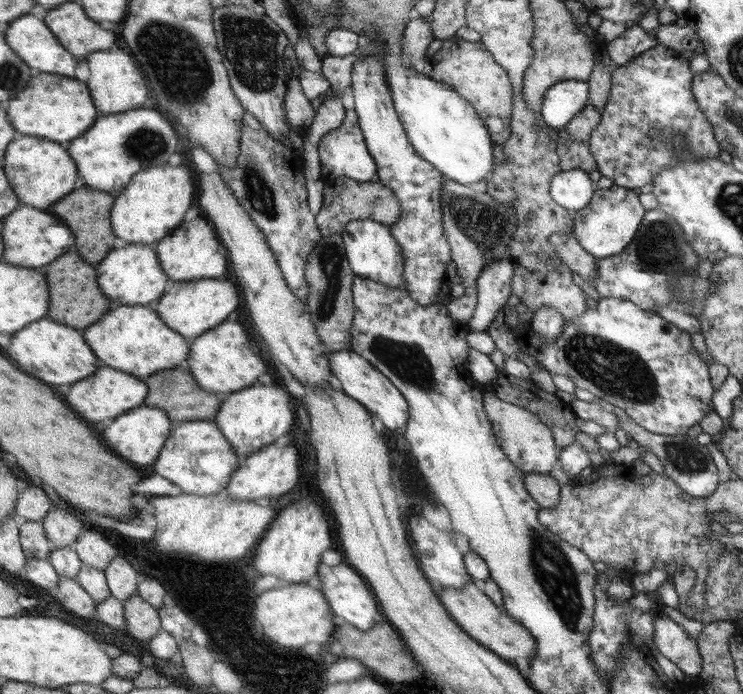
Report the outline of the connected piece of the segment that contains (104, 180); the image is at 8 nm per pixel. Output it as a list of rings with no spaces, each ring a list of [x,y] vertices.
[[[134,109],[122,113],[100,115],[88,132],[69,141],[67,150],[77,164],[80,184],[88,189],[113,195],[122,194],[133,178],[149,167],[167,164],[166,152],[178,150],[178,136],[170,122],[156,109]]]

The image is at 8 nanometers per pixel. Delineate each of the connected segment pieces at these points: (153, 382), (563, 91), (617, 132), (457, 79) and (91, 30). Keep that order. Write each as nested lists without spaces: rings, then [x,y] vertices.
[[[180,365],[173,369],[158,371],[145,377],[144,381],[149,387],[149,394],[145,398],[144,405],[165,410],[166,414],[169,415],[169,419],[173,422],[202,419],[214,421],[224,398],[224,395],[220,393],[216,394],[202,390],[193,374],[188,369],[180,367]]]
[[[580,79],[553,84],[545,93],[541,118],[557,130],[564,129],[589,102],[589,83]]]
[[[657,43],[654,48],[640,53],[636,58],[633,58],[632,61],[622,66],[617,66],[613,70],[612,92],[609,94],[609,100],[605,108],[601,110],[601,122],[597,126],[596,132],[593,133],[593,137],[590,138],[590,152],[594,155],[594,158],[597,158],[598,171],[602,176],[610,179],[615,186],[622,186],[626,189],[638,191],[641,186],[652,184],[658,173],[662,173],[662,170],[666,170],[666,168],[670,168],[672,165],[676,165],[676,163],[694,161],[695,158],[719,158],[721,148],[718,142],[716,142],[710,122],[706,120],[706,115],[700,110],[699,104],[695,101],[693,95],[692,84],[694,75],[690,69],[688,59],[683,58],[683,56],[679,55],[674,49],[660,43]]]
[[[454,35],[444,40],[441,49],[433,56],[426,57],[426,60],[432,65],[429,77],[451,86],[474,106],[480,117],[486,121],[485,126],[489,129],[495,145],[504,144],[509,140],[512,133],[514,86],[508,71],[497,62],[482,41],[469,42]]]
[[[69,2],[50,9],[50,12],[44,12],[42,16],[62,46],[78,61],[90,53],[112,48],[116,40],[110,30],[104,30],[94,19],[84,14],[82,7]]]

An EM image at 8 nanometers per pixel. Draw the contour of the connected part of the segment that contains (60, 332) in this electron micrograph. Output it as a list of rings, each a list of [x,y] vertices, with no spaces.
[[[46,316],[26,325],[17,333],[12,333],[12,340],[10,340],[10,346],[6,348],[6,354],[10,354],[10,358],[14,358],[14,362],[18,362],[18,366],[22,366],[22,370],[26,370],[26,374],[30,374],[46,384],[56,384],[56,386],[74,384],[90,374],[94,374],[96,368],[102,366],[97,355],[92,354],[93,350],[90,345],[84,342],[82,334],[84,334],[84,330],[79,328],[74,330],[74,327],[64,326]]]

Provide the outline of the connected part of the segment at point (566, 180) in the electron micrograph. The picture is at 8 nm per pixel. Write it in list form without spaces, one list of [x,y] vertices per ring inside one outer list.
[[[584,170],[562,171],[553,178],[552,196],[570,212],[586,209],[593,201],[594,186]]]

